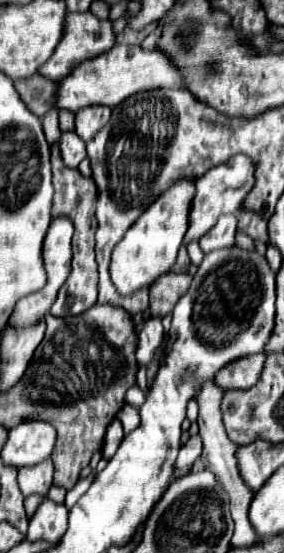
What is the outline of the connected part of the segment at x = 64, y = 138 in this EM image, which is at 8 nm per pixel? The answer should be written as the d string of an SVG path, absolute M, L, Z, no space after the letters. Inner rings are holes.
M65 131L61 133L61 155L65 165L69 167L77 167L85 157L87 157L87 149L85 149L85 141L81 141L81 137L77 137L75 131Z

